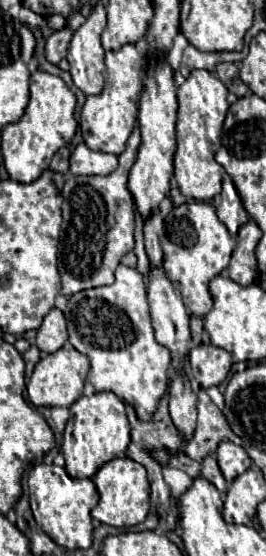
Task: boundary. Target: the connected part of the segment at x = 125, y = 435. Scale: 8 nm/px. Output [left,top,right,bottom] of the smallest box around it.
[62,392,130,478]

